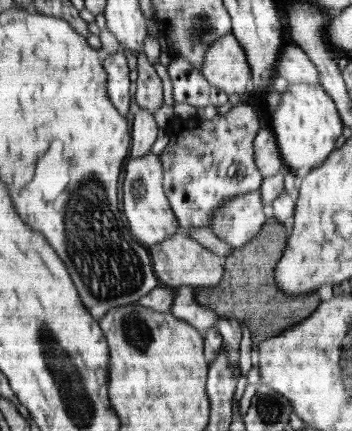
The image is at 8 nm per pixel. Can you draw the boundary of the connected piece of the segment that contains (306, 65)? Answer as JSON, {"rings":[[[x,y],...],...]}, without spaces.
{"rings":[[[286,42],[279,59],[276,63],[276,73],[288,82],[320,83],[316,65],[313,65],[307,54],[295,43]]]}

